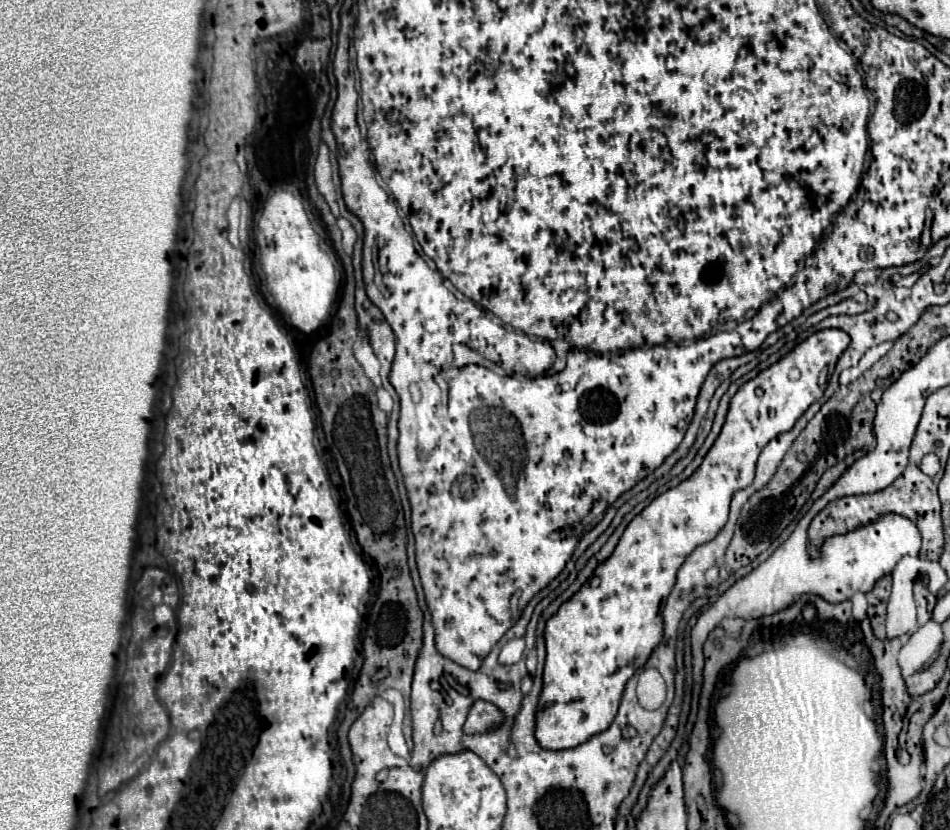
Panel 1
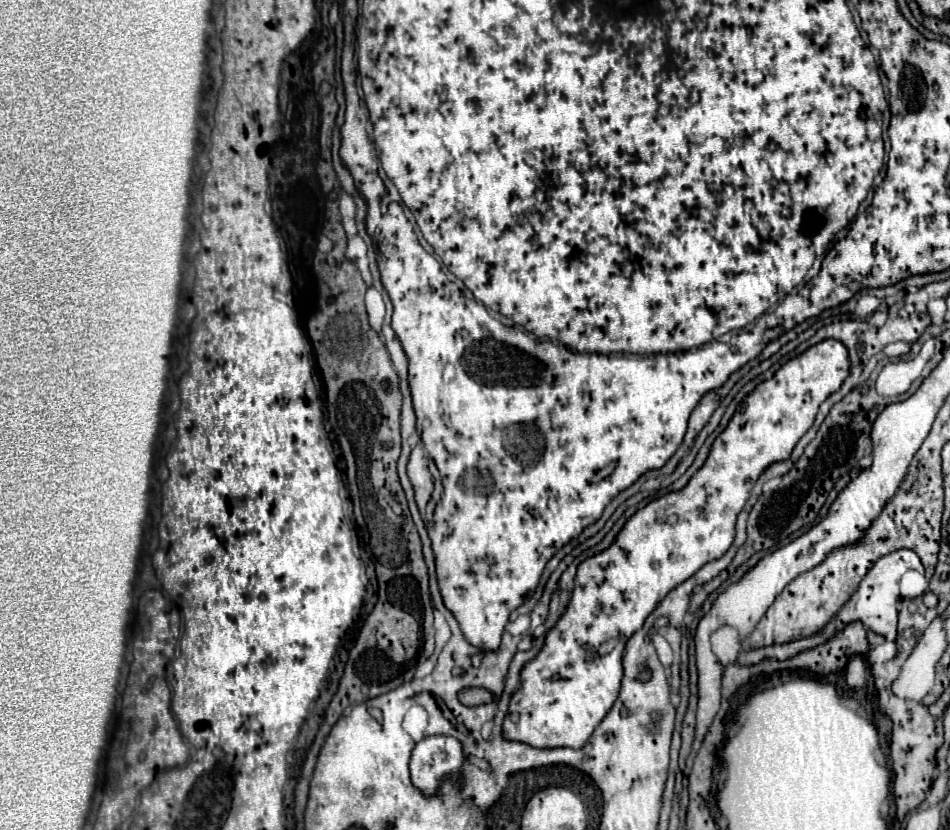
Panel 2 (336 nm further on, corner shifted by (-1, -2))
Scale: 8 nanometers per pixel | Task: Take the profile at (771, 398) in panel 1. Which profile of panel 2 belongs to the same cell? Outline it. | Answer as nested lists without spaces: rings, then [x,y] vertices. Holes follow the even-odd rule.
[[[834,338],[822,340],[820,344],[810,346],[806,352],[786,362],[774,374],[774,378],[760,382],[744,398],[726,430],[714,440],[704,466],[682,490],[656,498],[638,510],[626,520],[624,528],[608,550],[584,560],[578,566],[572,598],[564,616],[546,634],[540,654],[522,670],[522,688],[512,696],[510,710],[504,718],[504,738],[518,740],[534,748],[582,748],[588,742],[594,728],[610,712],[620,692],[620,680],[624,676],[622,654],[626,642],[642,628],[648,614],[674,586],[694,576],[704,564],[718,560],[730,548],[734,540],[736,516],[750,498],[754,482],[772,462],[790,458],[796,442],[812,426],[818,406],[840,388],[848,376],[848,368],[848,350]]]

